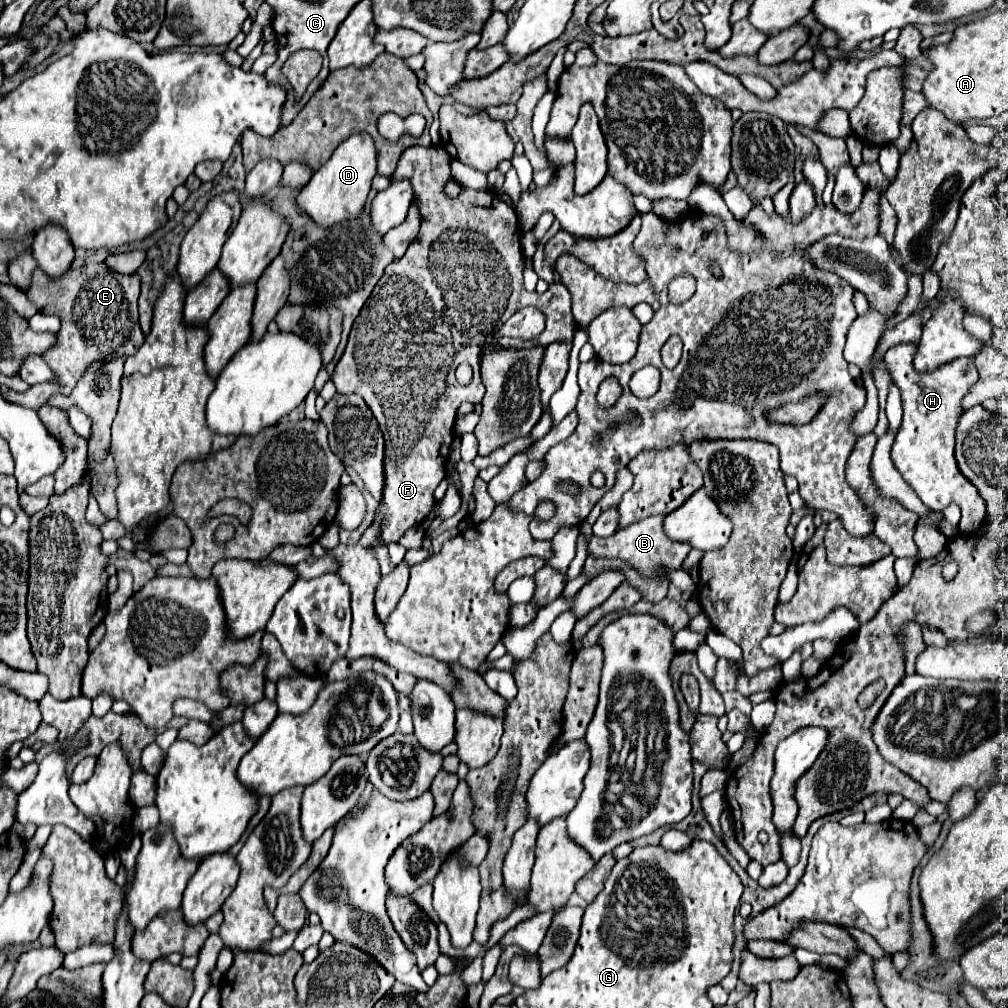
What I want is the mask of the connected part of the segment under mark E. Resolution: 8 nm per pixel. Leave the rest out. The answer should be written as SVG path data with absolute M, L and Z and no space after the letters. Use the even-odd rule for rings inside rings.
M92 263L82 269L68 269L60 277L50 277L40 267L36 267L26 295L38 307L40 313L56 313L62 319L58 343L52 351L48 351L48 355L44 355L46 363L58 375L58 383L34 385L26 393L4 393L8 403L40 409L54 393L70 395L70 391L82 377L86 365L90 365L92 361L130 357L144 343L144 335L138 325L140 277L136 273L120 275L108 269L104 263Z

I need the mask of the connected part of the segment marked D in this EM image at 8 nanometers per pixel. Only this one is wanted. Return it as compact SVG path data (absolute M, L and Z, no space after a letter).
M356 133L338 145L334 155L312 175L310 183L298 195L298 207L308 213L320 227L332 227L336 223L358 217L364 209L366 197L372 189L376 175L376 147L368 133Z

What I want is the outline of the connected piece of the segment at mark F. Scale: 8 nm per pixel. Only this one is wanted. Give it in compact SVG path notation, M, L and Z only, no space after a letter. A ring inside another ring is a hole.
M410 147L402 153L392 181L406 177L412 183L416 199L420 199L422 227L414 243L406 249L404 257L392 261L376 283L372 295L352 325L346 351L332 375L336 393L358 393L366 401L386 439L386 487L376 515L376 521L382 523L380 537L386 545L398 541L406 529L420 525L422 519L428 517L432 507L432 491L446 477L446 461L450 455L448 447L454 439L452 429L456 417L446 415L454 415L464 401L482 401L484 385L478 371L478 355L488 339L498 333L500 323L506 323L508 317L512 317L524 305L534 305L536 309L544 311L546 329L540 333L540 337L532 341L500 337L502 347L516 349L550 345L554 341L572 341L576 333L576 323L570 313L570 293L562 283L554 283L542 295L536 291L528 293L522 285L520 273L524 271L524 255L520 247L520 225L516 211L498 199L498 195L492 197L490 191L466 189L458 199L448 199L444 195L444 185L452 179L448 159L450 157L444 149L434 147ZM456 245L466 253L456 253ZM460 363L470 363L474 369L474 377L466 387L454 377Z

